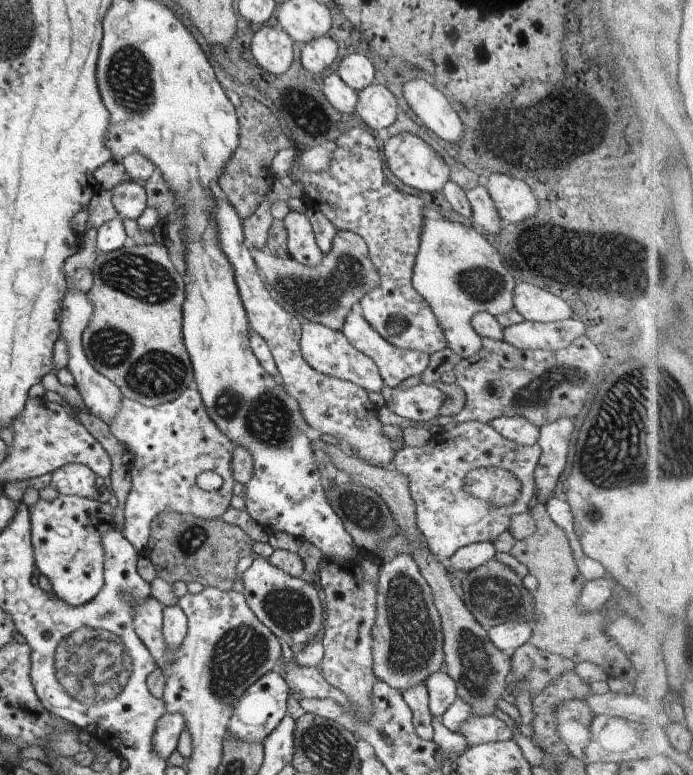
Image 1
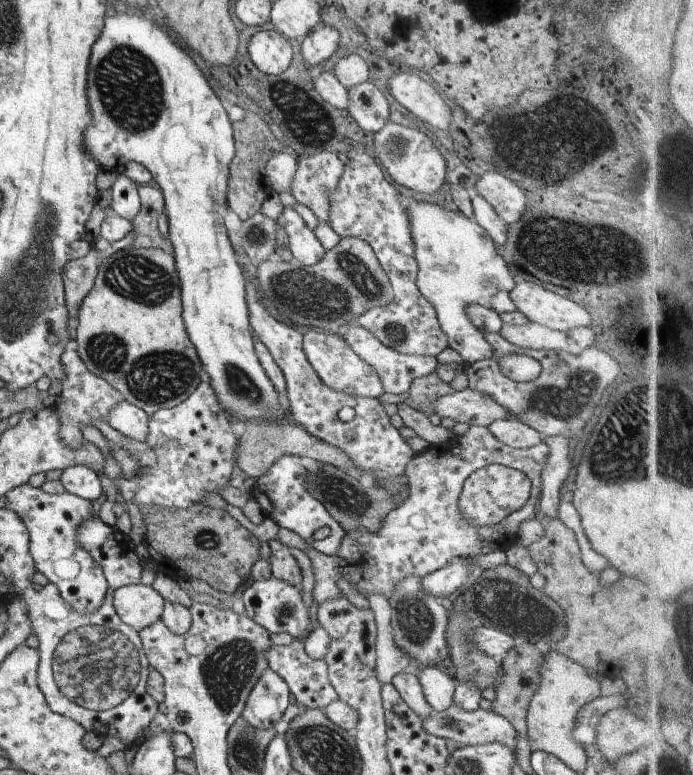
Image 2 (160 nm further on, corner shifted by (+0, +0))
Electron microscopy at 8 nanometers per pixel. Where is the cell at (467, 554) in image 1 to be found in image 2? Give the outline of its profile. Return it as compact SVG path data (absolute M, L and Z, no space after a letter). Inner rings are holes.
M470 557L453 559L448 565L421 578L423 591L438 600L446 598L462 588L464 580L475 567Z

